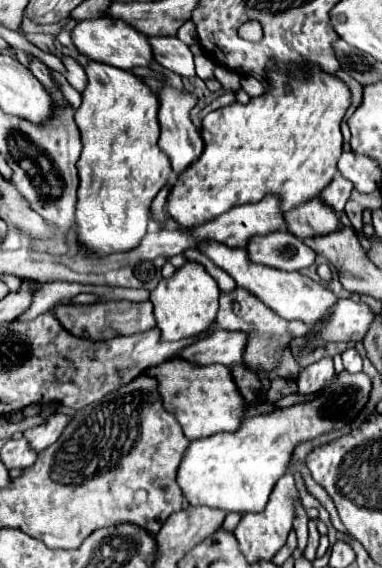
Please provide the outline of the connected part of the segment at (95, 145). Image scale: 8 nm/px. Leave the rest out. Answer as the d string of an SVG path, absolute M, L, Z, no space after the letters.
M88 62L84 68L88 86L82 92L82 104L74 118L82 134L82 154L78 160L78 204L76 204L76 226L78 240L96 256L112 252L126 252L140 244L146 234L148 210L162 186L166 186L172 172L168 156L158 148L158 96L154 90L136 74L102 64Z

